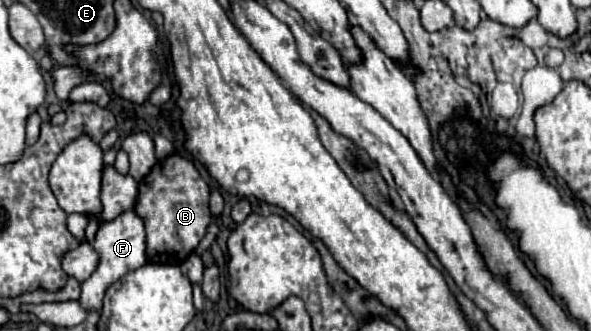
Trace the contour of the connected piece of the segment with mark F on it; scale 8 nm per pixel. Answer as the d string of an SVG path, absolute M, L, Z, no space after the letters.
M130 210L130 212L120 214L112 222L100 224L96 232L94 250L98 252L98 268L88 280L82 282L82 294L78 300L84 310L102 310L102 298L104 298L106 288L114 284L116 280L120 280L124 274L138 270L146 264L146 232L144 232L142 220Z

